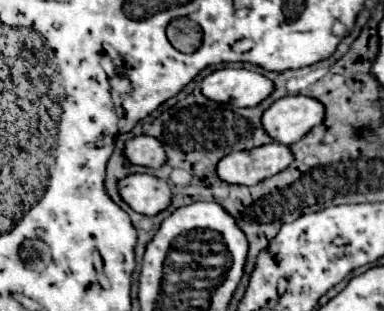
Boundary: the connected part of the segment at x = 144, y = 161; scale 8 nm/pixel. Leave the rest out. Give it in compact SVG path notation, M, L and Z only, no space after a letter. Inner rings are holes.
M137 136L125 144L125 156L137 164L147 168L161 168L167 162L167 154L163 144L153 136Z

